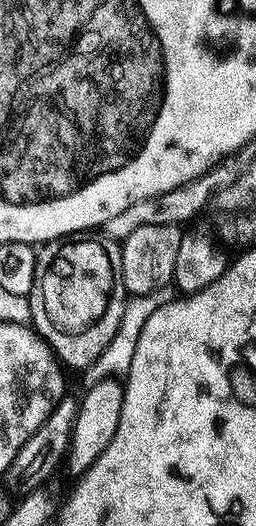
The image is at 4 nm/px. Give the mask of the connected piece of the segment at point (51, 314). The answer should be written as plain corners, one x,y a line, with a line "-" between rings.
90,236
90,240
62,238
40,245
35,282
28,295
32,327
66,369
92,369
101,350
115,338
127,303
121,244

